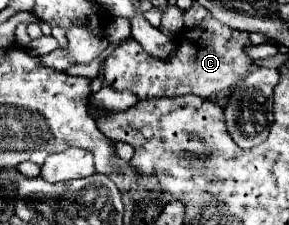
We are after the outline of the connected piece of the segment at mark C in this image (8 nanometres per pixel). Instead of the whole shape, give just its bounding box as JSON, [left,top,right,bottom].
[102,16,254,98]

